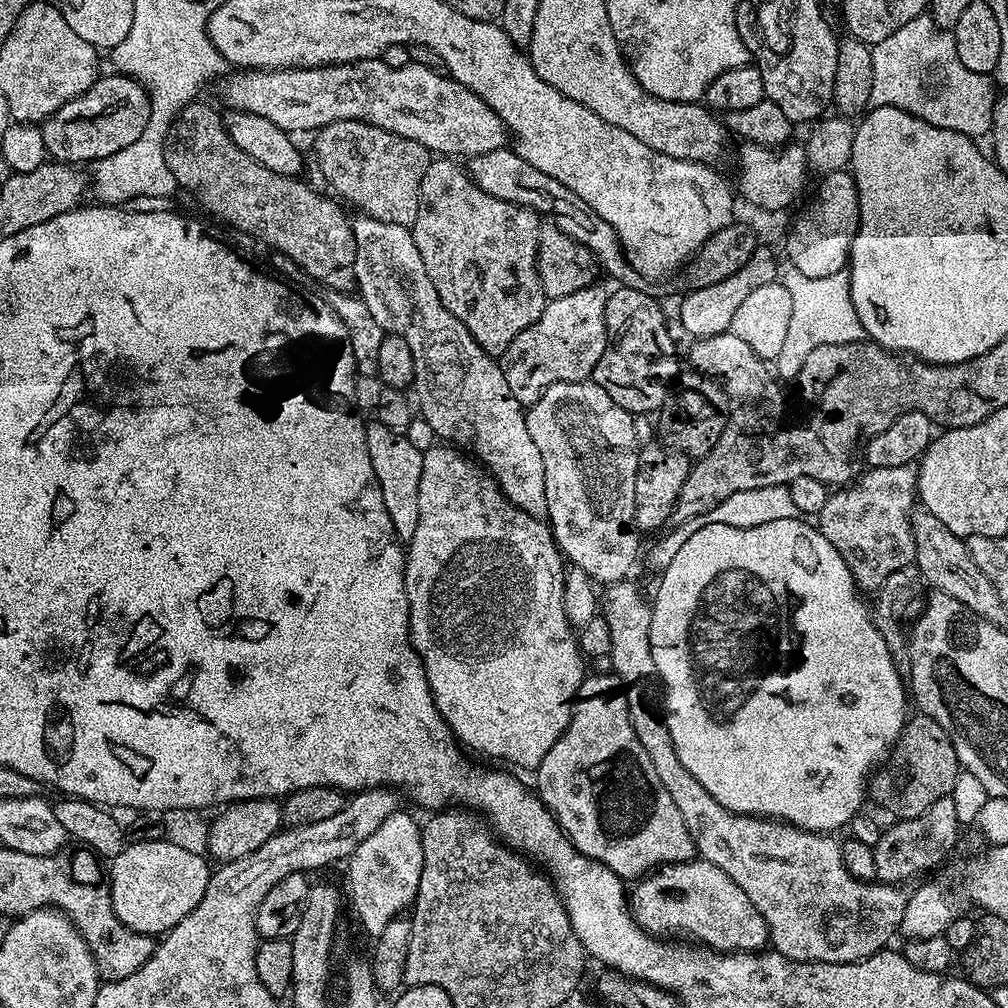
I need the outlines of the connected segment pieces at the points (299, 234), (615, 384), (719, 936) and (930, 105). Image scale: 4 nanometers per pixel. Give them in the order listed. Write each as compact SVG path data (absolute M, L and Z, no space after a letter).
M200 102L185 106L165 139L165 158L177 185L185 188L210 215L269 244L273 253L293 260L314 283L332 292L353 291L356 243L352 223L344 217L341 205L307 188L303 179L279 176L274 170L266 170L266 166L258 166L250 154L234 146L219 111Z
M620 286L615 290L617 292L609 295L604 307L608 345L590 378L627 412L655 413L665 407L667 400L664 399L667 396L669 399L670 385L682 368L676 361L676 344L672 341L672 332L664 321L659 302L647 296L643 287Z
M693 858L686 864L661 864L635 881L630 911L645 932L657 937L688 938L721 954L759 952L769 943L768 923L746 898L742 886L710 862Z
M923 14L906 22L902 30L894 30L890 38L882 38L882 42L871 45L873 56L873 86L870 91L869 105L872 108L894 106L906 110L911 116L925 120L946 130L954 130L963 136L973 138L987 137L992 131L992 111L996 105L998 85L989 74L974 74L974 70L966 70L962 66L962 58L958 58L956 38L951 31L939 28L931 15Z

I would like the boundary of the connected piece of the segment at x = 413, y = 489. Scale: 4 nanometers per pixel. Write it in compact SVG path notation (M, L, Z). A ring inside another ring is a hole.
M378 422L364 424L366 450L370 454L370 466L374 466L374 478L382 490L382 502L386 502L386 514L390 516L392 529L401 541L411 540L418 526L418 494L422 478L423 451L415 449L404 434L390 430Z

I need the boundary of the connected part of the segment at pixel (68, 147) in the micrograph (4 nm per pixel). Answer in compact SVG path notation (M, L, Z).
M101 75L92 83L90 90L86 90L70 102L66 102L54 115L43 121L46 150L53 161L73 166L84 166L91 161L117 154L118 150L123 150L126 146L138 140L142 130L146 127L147 120L150 118L151 102L148 100L148 93L145 92L140 81L134 80L130 76L111 75Z

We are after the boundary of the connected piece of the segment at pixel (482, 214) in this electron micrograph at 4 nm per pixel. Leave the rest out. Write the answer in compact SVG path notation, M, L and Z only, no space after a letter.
M452 158L429 159L426 174L422 174L422 190L418 194L418 218L412 223L410 231L414 238L414 246L418 246L418 254L422 254L422 266L426 266L426 274L430 274L430 282L434 284L434 290L438 292L442 306L446 310L450 310L450 314L454 314L454 318L458 318L458 322L462 322L462 326L466 326L466 330L470 330L474 342L478 342L478 346L482 346L482 350L486 350L488 356L500 358L510 346L510 342L514 342L514 338L518 338L518 334L522 334L522 330L534 326L534 322L538 322L538 318L542 318L546 297L540 285L540 276L536 272L542 220L530 208L502 202L500 198L490 198L490 194L486 194L486 190L478 187L467 171L461 165L459 168L456 164L459 163Z

